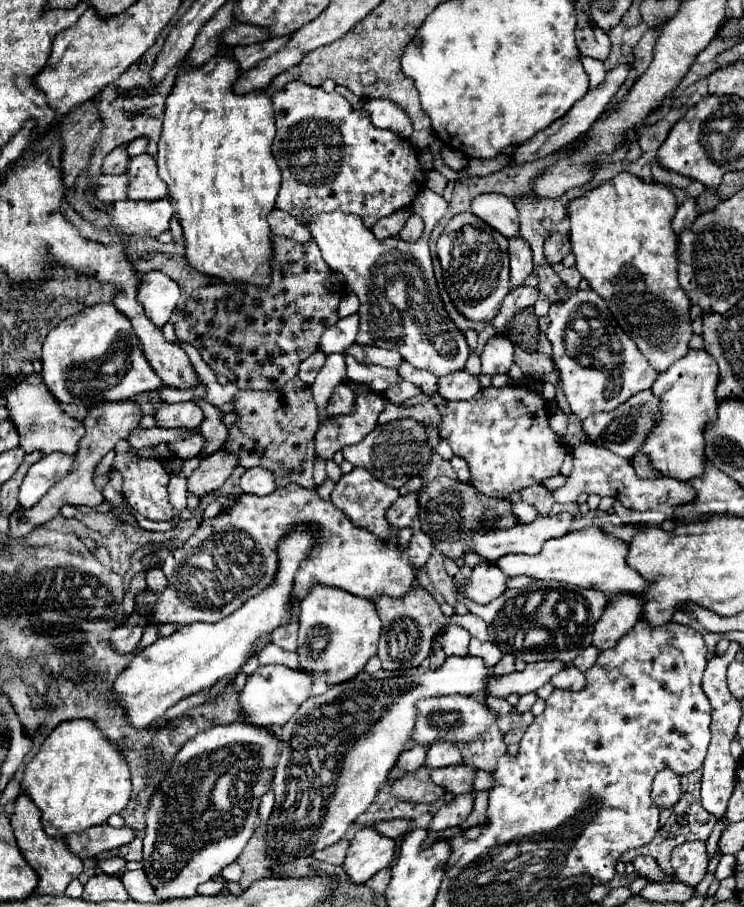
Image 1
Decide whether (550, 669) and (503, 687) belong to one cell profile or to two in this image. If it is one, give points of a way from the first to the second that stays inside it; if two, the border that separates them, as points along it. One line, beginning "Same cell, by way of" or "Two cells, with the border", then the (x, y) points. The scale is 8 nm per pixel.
Same cell, by way of (527, 680)

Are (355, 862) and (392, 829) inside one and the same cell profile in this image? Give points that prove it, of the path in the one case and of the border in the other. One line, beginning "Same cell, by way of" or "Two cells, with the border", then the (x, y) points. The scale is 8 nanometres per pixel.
Two cells, with the border (374, 825), (374, 828), (378, 830), (378, 832), (381, 832), (382, 834), (384, 834), (384, 836), (394, 839)

